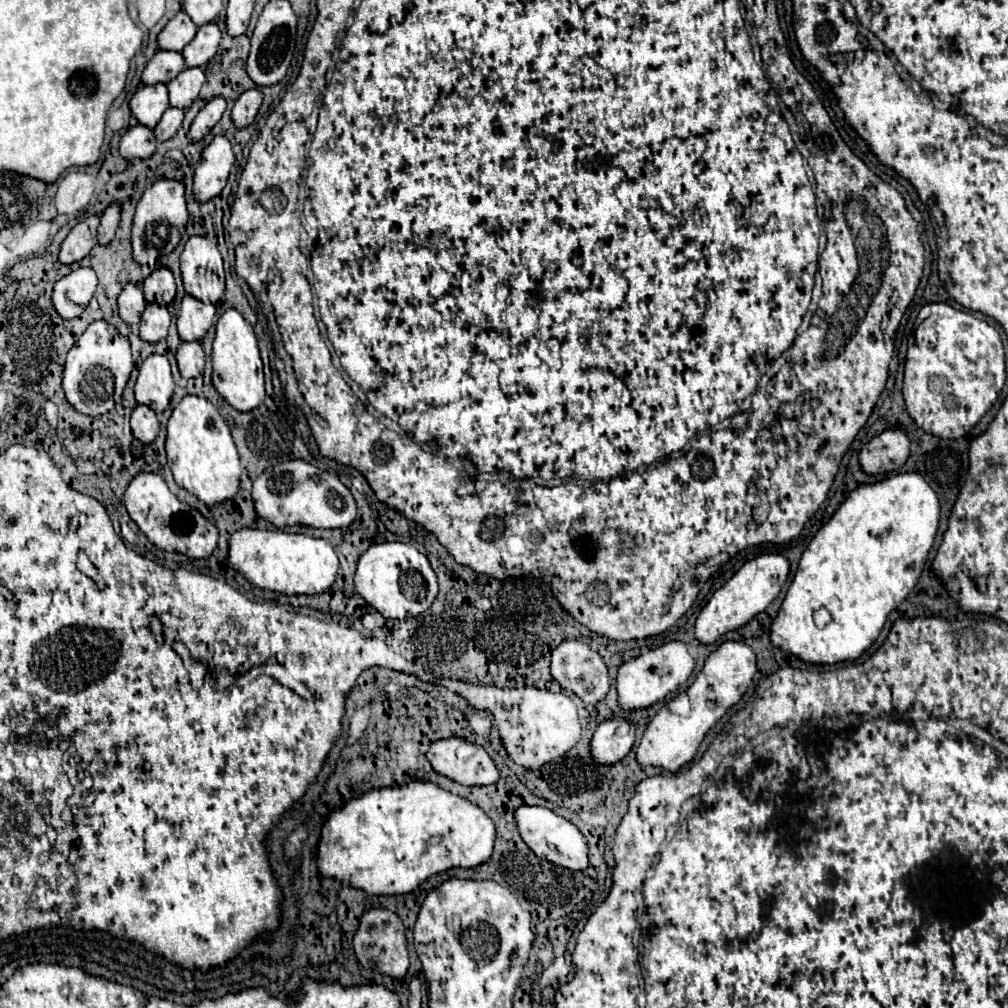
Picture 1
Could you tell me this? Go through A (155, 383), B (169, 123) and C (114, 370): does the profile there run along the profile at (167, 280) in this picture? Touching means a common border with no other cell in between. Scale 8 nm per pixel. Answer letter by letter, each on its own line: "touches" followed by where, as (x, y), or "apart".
A: apart
B: apart
C: apart

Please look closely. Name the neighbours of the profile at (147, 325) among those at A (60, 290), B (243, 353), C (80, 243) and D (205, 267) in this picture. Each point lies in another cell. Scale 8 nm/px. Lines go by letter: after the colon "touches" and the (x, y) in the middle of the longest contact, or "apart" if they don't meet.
A: apart
B: apart
C: apart
D: apart

